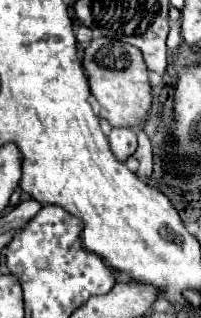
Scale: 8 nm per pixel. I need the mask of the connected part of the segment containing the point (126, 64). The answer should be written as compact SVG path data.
M95 37L83 55L83 69L91 85L91 95L99 103L99 117L107 119L111 127L135 127L151 107L149 77L143 53L109 37Z

